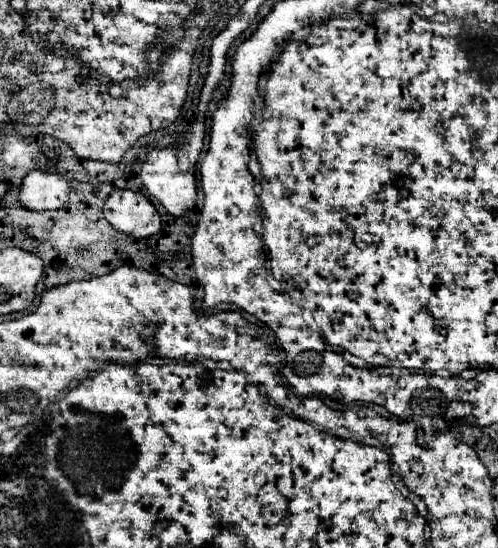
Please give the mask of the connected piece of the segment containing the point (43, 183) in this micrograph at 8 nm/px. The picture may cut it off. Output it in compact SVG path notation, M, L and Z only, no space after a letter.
M35 170L23 178L19 202L27 210L57 210L67 202L69 190L71 186L65 176Z

